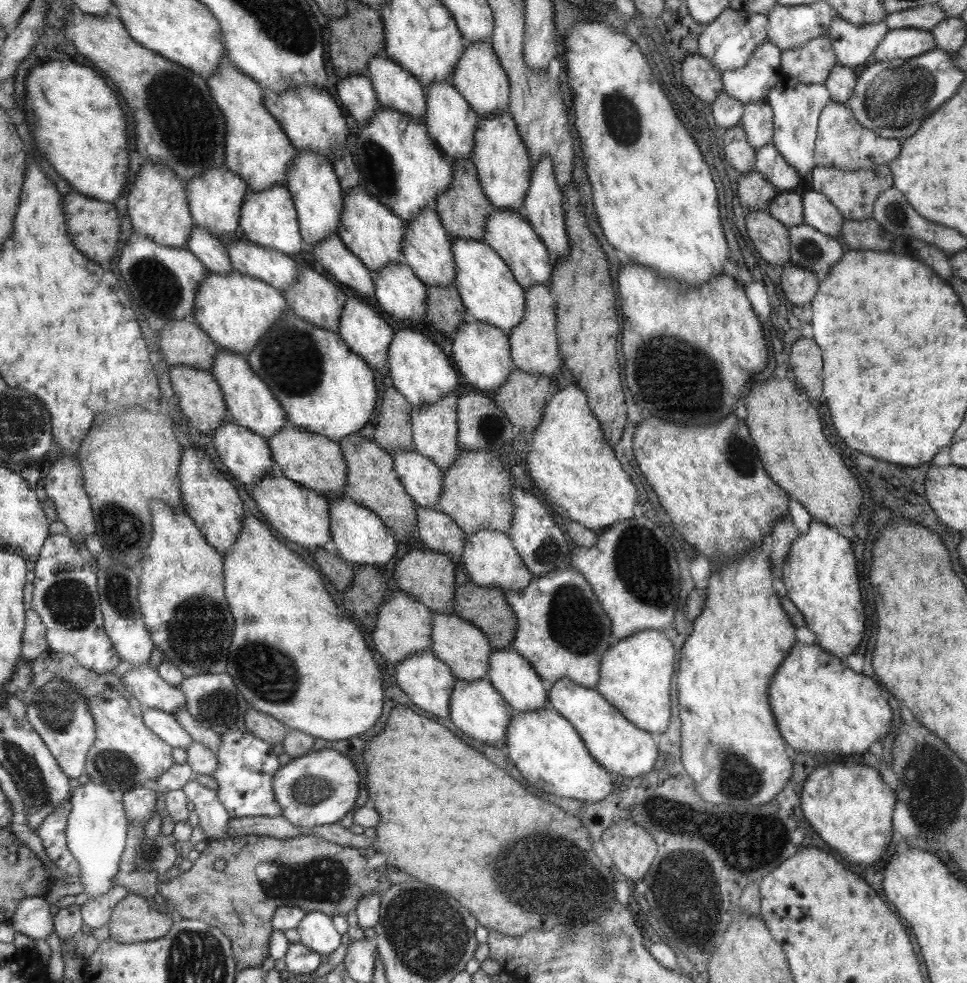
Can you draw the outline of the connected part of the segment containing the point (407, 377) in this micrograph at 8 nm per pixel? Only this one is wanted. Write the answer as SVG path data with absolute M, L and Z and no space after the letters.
M396 330L388 358L388 377L391 379L392 387L406 398L413 409L434 404L443 396L453 394L457 386L457 374L447 362L445 354L431 340L427 340L421 334L421 330Z

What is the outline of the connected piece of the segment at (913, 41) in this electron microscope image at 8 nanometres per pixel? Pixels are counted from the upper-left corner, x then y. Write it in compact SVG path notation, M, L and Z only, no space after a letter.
M913 28L889 30L882 42L875 47L875 61L885 62L893 59L911 59L933 51L935 42L929 31Z

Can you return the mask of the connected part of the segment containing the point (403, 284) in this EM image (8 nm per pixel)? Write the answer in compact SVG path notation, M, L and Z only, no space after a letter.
M404 262L389 263L375 272L373 302L395 320L409 320L411 326L427 324L427 286Z

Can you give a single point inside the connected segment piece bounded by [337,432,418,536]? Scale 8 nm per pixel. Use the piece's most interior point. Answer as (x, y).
(372, 481)

